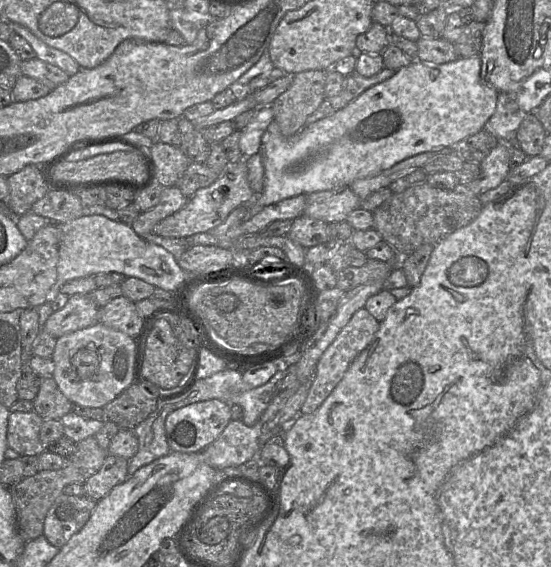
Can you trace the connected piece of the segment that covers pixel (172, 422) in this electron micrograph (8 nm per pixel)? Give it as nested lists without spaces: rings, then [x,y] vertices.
[[[219,399],[192,403],[178,408],[167,416],[165,431],[171,451],[201,452],[214,442],[231,421],[230,405]]]

